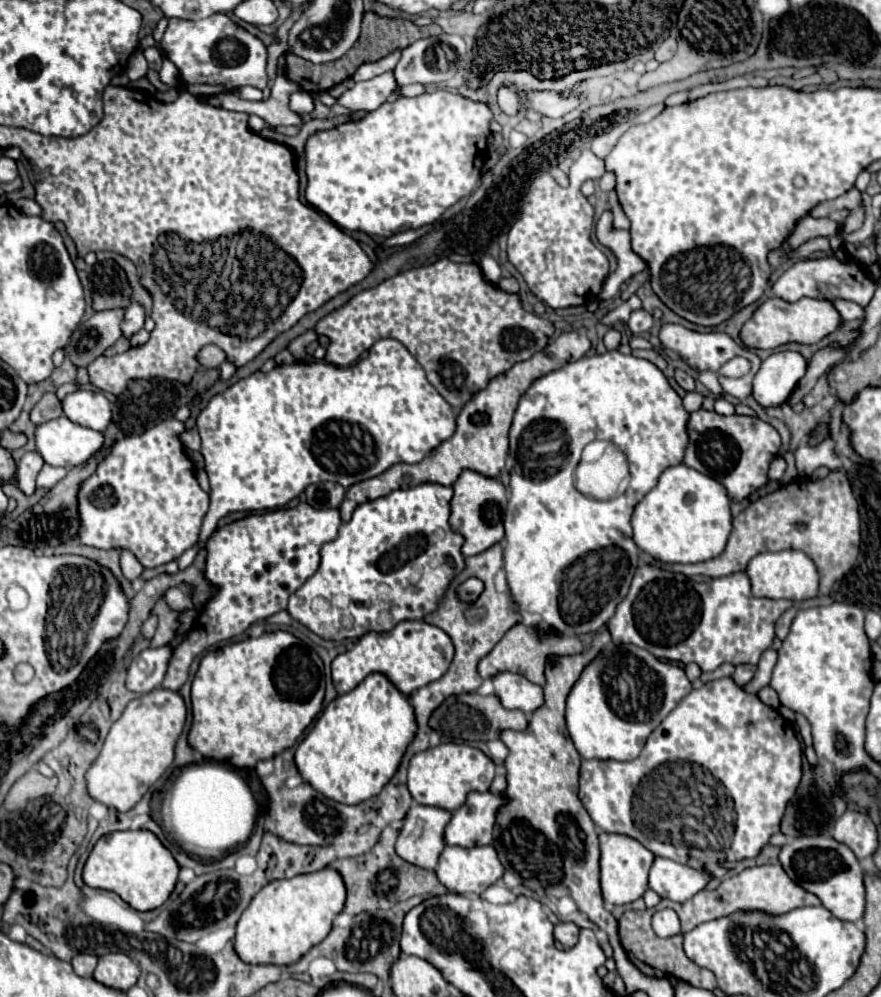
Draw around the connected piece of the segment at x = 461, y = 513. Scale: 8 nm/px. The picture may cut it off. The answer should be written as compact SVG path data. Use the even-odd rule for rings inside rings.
M464 470L454 484L454 498L452 498L452 514L450 514L450 526L454 532L460 532L464 536L462 554L474 556L496 542L504 538L504 526L502 526L502 514L506 510L508 490L500 482L500 478L488 478L474 470Z

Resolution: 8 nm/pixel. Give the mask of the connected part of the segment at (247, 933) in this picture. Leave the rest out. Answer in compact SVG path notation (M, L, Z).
M334 868L298 874L266 884L242 912L236 924L234 950L250 964L290 966L298 962L314 944L322 942L332 930L334 918L346 902L346 886Z

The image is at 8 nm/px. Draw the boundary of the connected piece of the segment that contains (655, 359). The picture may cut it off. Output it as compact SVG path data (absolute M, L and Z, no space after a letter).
M632 350L632 354L638 356L638 358L644 358L644 360L648 360L648 362L652 362L652 364L658 366L660 370L666 368L666 360L664 360L664 358L660 356L660 352L656 352L656 350Z

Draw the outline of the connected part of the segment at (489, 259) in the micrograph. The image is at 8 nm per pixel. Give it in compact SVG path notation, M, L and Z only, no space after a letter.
M486 254L480 260L480 268L482 268L482 272L484 272L484 276L486 276L488 282L494 282L494 284L498 282L498 278L500 278L500 266L498 266L498 262L496 262L494 256Z

